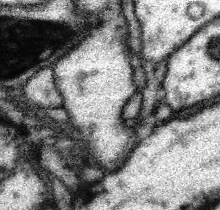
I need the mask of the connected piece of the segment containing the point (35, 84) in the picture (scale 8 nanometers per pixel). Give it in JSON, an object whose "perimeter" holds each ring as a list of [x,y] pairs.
{"perimeter":[[[52,67],[43,68],[24,85],[26,99],[43,108],[62,107],[62,96],[54,82]]]}

